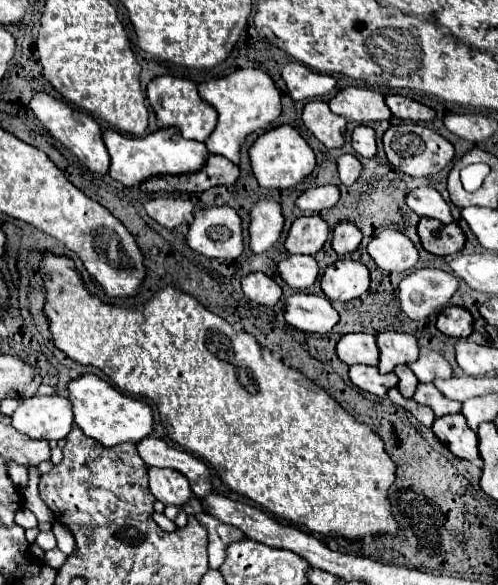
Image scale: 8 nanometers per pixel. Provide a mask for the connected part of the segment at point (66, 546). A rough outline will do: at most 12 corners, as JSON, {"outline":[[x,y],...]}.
{"outline":[[53,523],[57,547],[69,557],[75,551],[75,539],[67,527]]}

